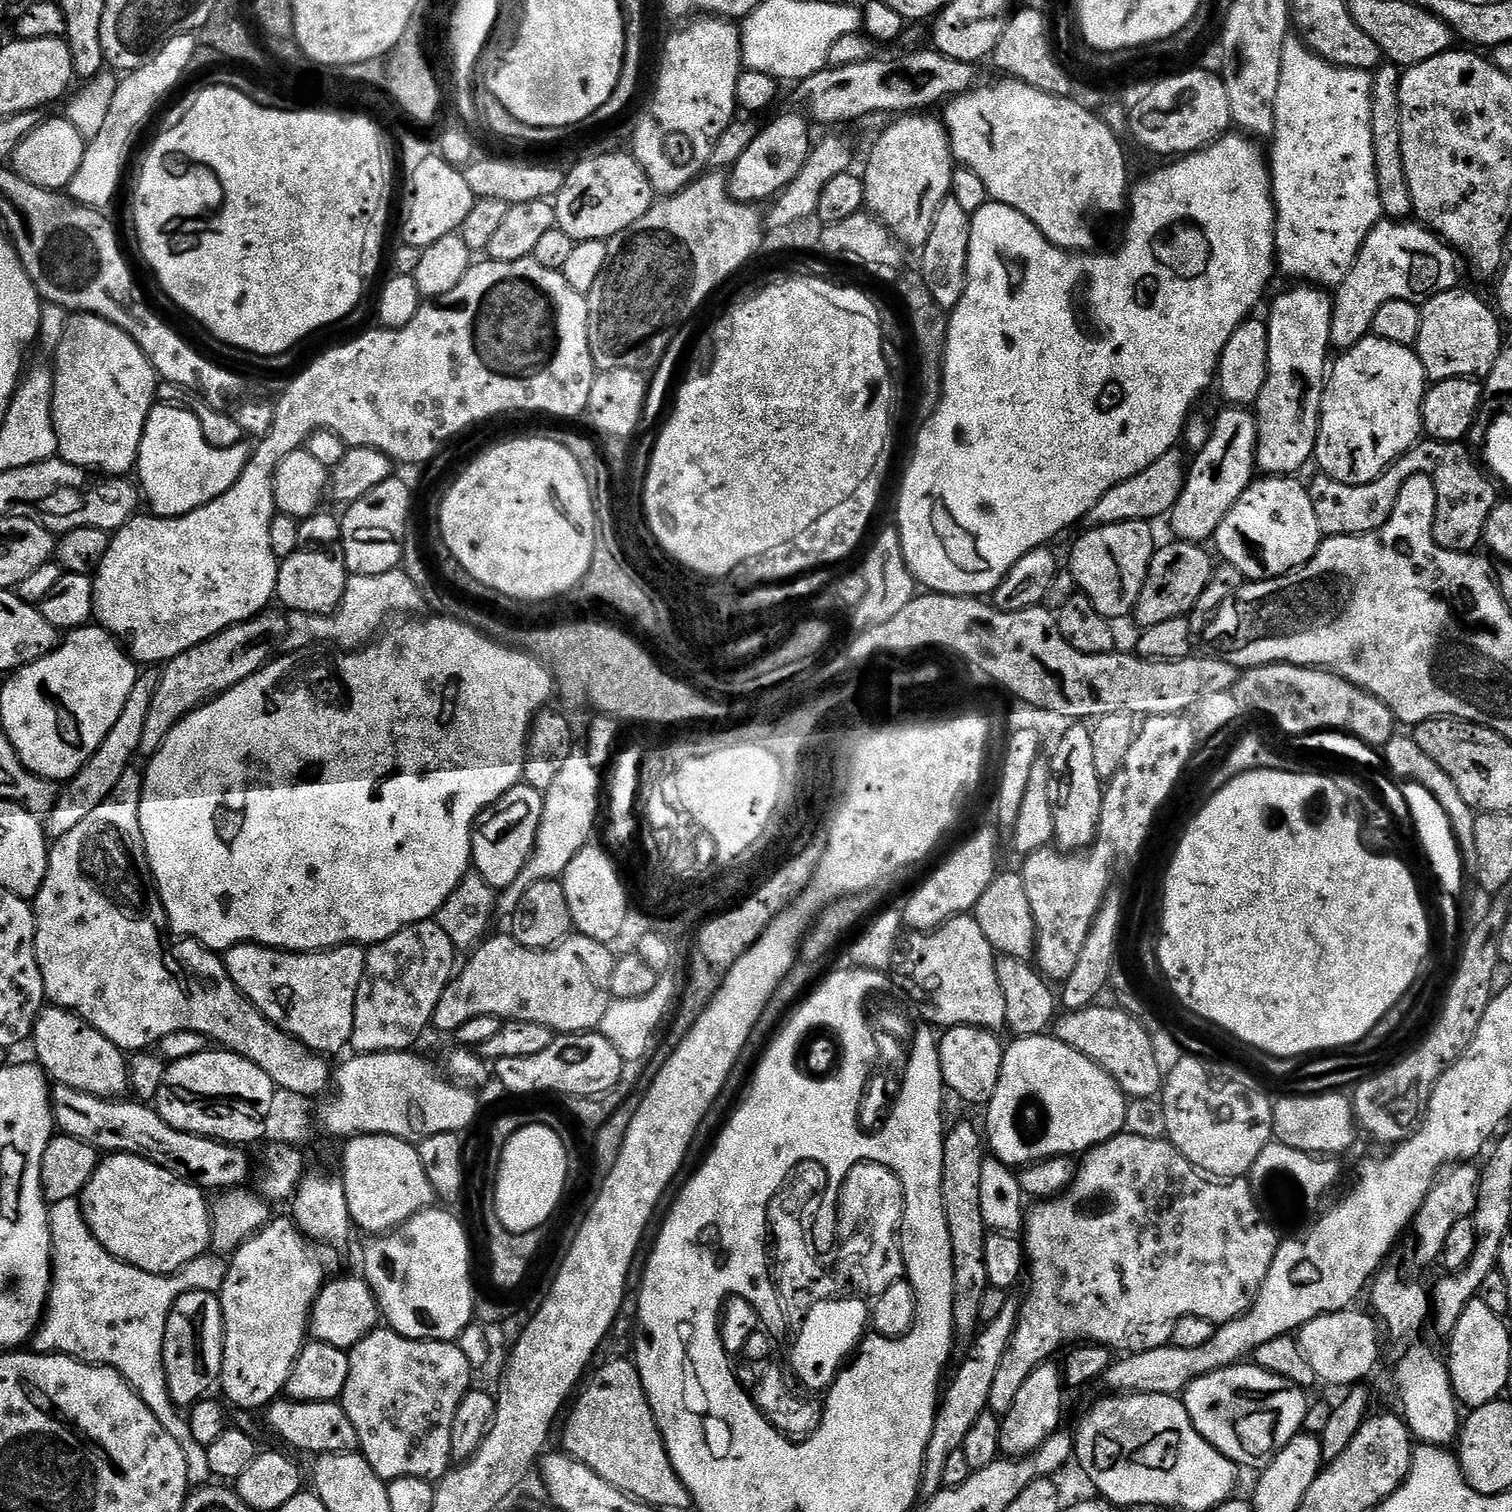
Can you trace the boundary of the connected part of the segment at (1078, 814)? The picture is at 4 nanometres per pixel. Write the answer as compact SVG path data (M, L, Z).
M1076 722L1063 737L1062 746L1050 752L1050 810L1054 814L1055 843L1064 850L1087 850L1098 834L1104 788L1093 763L1092 734L1084 727Z

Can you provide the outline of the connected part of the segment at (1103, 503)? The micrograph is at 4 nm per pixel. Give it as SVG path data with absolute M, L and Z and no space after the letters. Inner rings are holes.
M1180 450L1162 454L1162 458L1146 466L1142 474L1134 474L1134 478L1126 478L1126 482L1118 482L1118 486L1106 490L1106 494L1102 494L1102 498L1098 498L1098 502L1089 510L1087 523L1091 527L1101 528L1118 522L1156 522L1159 516L1167 517L1184 489L1186 460L1184 464L1183 455L1185 456L1185 453Z

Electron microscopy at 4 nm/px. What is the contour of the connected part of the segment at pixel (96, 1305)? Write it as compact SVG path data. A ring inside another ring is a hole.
M79 1199L51 1205L48 1209L48 1225L52 1243L52 1289L48 1291L48 1307L45 1308L44 1318L30 1341L31 1347L41 1354L73 1356L85 1364L102 1364L105 1368L114 1368L122 1373L125 1382L138 1393L142 1402L146 1402L154 1418L162 1422L166 1434L170 1434L170 1438L174 1438L174 1442L182 1446L189 1485L207 1485L213 1479L208 1449L192 1437L187 1419L170 1398L164 1373L164 1339L168 1316L178 1298L187 1292L219 1293L222 1282L226 1282L228 1260L220 1254L205 1254L173 1275L151 1276L149 1272L143 1272L114 1258L100 1245L90 1226L84 1221Z

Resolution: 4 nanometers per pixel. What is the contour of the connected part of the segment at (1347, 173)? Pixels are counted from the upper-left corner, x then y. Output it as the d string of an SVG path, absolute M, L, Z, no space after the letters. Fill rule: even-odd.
M1289 38L1282 46L1282 78L1278 78L1278 98L1274 101L1274 134L1272 135L1272 156L1270 152L1270 171L1272 173L1272 201L1276 204L1276 262L1279 271L1285 272L1292 279L1292 282L1307 282L1312 286L1319 286L1324 290L1335 290L1339 288L1341 282L1346 278L1346 274L1350 274L1350 270L1354 266L1354 262L1358 258L1358 254L1362 250L1362 246L1366 242L1366 238L1370 234L1370 230L1374 230L1374 226L1379 224L1382 219L1382 209L1380 199L1378 198L1378 178L1374 170L1374 146L1372 145L1372 135L1370 134L1370 98L1372 97L1372 72L1363 72L1357 68L1340 68L1337 64L1331 64L1316 55L1304 44L1299 38Z

